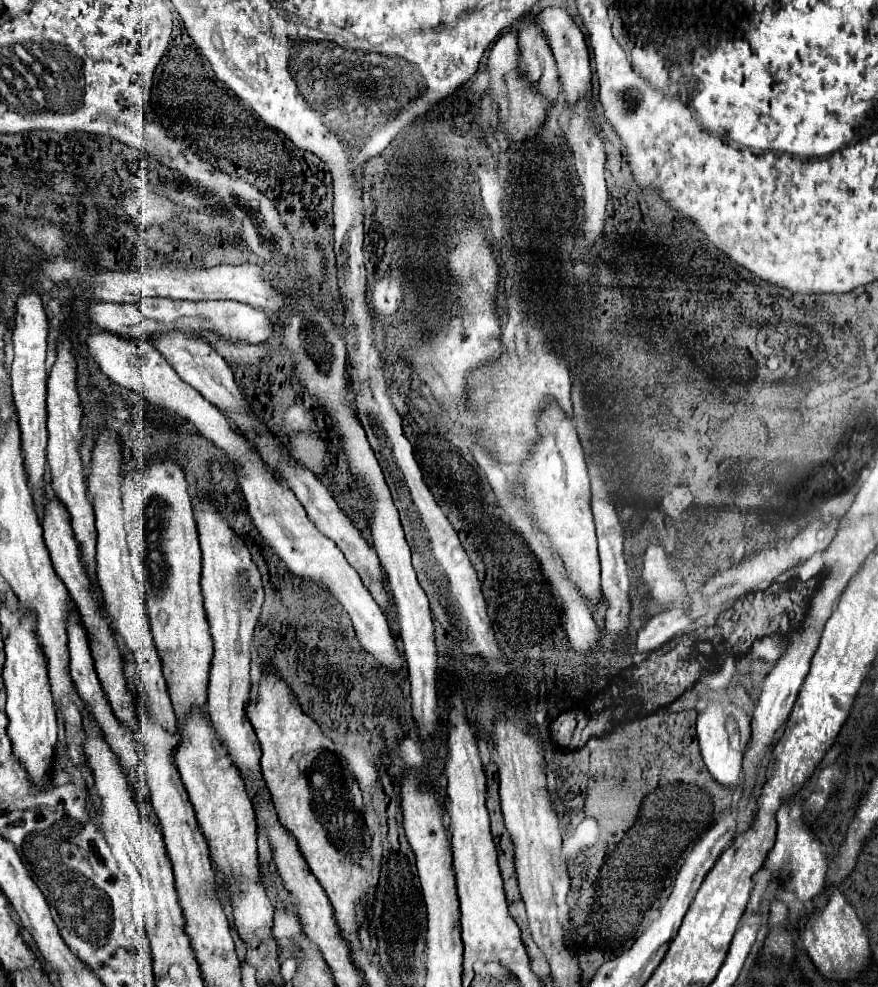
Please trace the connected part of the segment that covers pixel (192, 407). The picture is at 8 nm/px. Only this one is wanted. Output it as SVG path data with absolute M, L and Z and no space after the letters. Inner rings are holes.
M100 332L100 334L90 336L88 352L94 356L94 360L100 364L102 372L110 380L114 380L116 384L130 388L134 392L146 394L146 396L150 396L150 402L156 402L156 404L176 412L178 416L190 420L200 430L202 436L206 436L218 448L228 452L228 456L238 464L238 482L240 482L240 488L248 502L248 512L250 512L256 528L264 536L264 540L276 550L276 554L284 560L284 564L290 568L290 572L316 582L328 594L332 594L344 606L344 610L350 614L362 646L374 658L378 658L382 664L398 670L402 666L402 658L396 652L388 622L386 622L380 606L376 606L376 600L372 598L372 594L368 594L368 590L364 588L358 572L348 564L348 560L344 558L340 548L312 524L312 520L304 512L304 506L298 502L298 498L292 494L292 490L288 490L288 486L284 486L272 478L270 470L260 460L260 456L256 452L252 452L248 442L230 428L226 416L214 404L210 404L198 390L194 390L192 386L182 382L180 376L172 370L172 366L168 366L166 358L150 342L134 342L134 340L118 338L108 332Z

